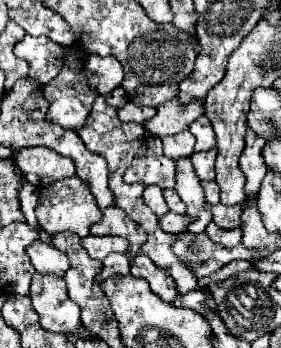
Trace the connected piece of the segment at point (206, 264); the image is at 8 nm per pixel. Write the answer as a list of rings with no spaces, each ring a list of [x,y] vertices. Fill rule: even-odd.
[[[187,232],[179,234],[179,240],[175,242],[175,254],[181,260],[187,260],[187,264],[191,264],[191,270],[195,272],[197,278],[217,272],[231,260],[237,260],[237,258],[253,260],[255,258],[255,252],[245,248],[243,244],[235,248],[223,248],[219,244],[213,244],[205,234],[191,236]]]

